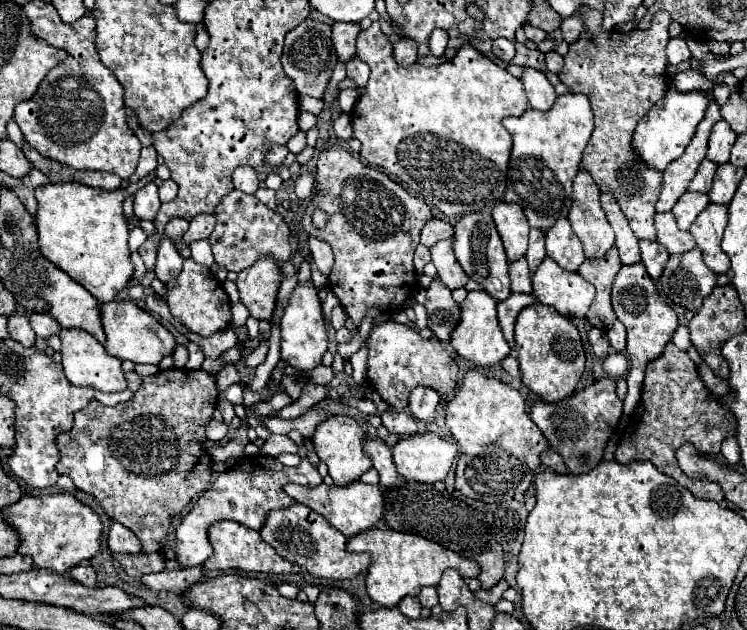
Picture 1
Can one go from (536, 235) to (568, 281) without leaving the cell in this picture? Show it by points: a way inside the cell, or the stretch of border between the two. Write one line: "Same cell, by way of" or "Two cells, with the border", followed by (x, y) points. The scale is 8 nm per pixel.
Two cells, with the border (531, 273), (534, 273), (538, 269), (538, 266), (542, 263), (542, 260), (544, 260), (544, 258), (547, 255)

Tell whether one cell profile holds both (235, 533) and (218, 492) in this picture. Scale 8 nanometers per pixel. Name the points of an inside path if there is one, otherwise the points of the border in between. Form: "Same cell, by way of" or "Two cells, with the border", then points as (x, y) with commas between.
Two cells, with the border (203, 565), (214, 554), (208, 530), (216, 522), (233, 520), (260, 531)

